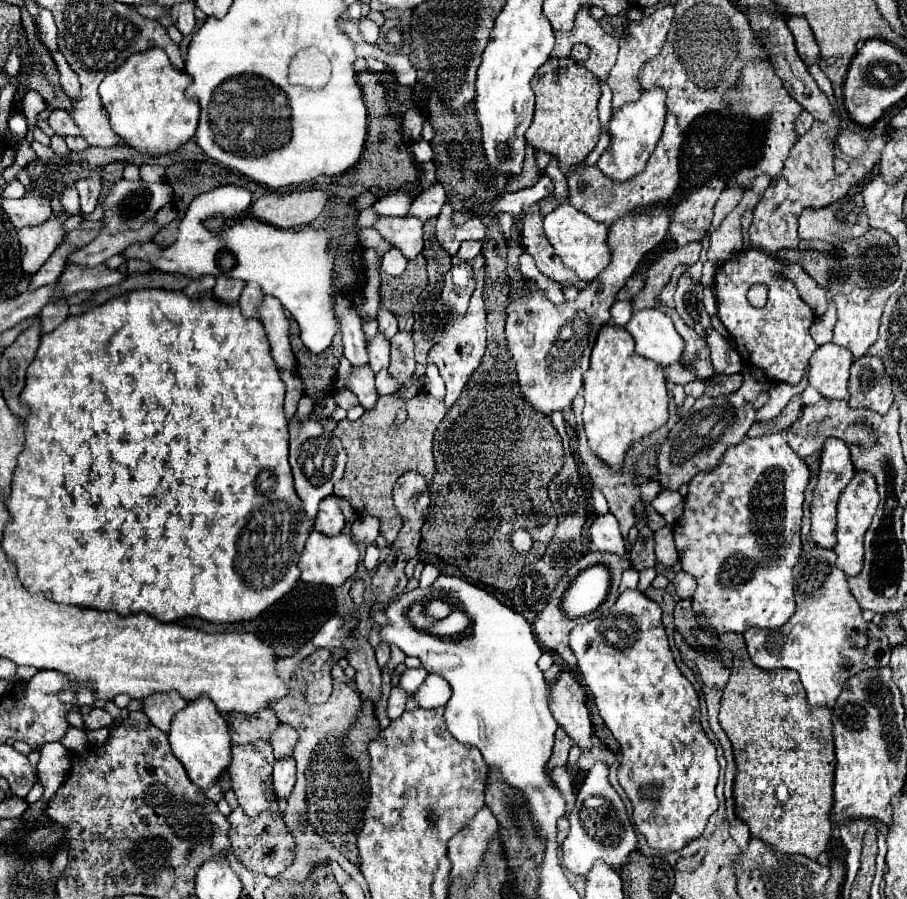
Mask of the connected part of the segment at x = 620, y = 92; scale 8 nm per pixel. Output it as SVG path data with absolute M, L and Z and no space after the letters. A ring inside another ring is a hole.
M664 6L660 10L656 10L654 14L646 16L640 24L632 24L626 28L626 34L620 40L620 54L618 60L614 64L614 68L608 74L608 84L614 92L612 98L612 112L620 110L624 104L628 102L636 102L638 96L642 96L642 88L640 88L640 70L646 62L650 62L652 58L656 58L662 50L662 46L666 44L666 34L670 30L672 24L672 16L674 16L674 6Z

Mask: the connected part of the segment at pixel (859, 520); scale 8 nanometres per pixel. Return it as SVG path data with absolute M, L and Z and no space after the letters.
M856 472L854 480L850 480L850 484L842 490L840 502L838 502L838 524L836 524L836 564L838 568L846 574L846 576L856 576L862 570L862 562L864 562L864 534L866 528L872 522L872 516L876 512L878 506L878 490L874 484L874 476L870 476L870 472Z

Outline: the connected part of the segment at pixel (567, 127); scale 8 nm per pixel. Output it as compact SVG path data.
M548 58L538 68L532 88L536 92L536 112L530 128L526 130L526 142L536 152L554 156L564 166L580 166L594 150L600 136L596 110L600 98L598 78L572 58Z

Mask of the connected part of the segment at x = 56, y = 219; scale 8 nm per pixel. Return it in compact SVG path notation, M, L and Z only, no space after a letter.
M68 214L52 216L46 224L34 226L34 228L22 228L18 230L20 250L22 250L22 270L26 274L36 274L42 264L50 258L50 254L58 248L58 244L64 238L64 220L68 220Z

